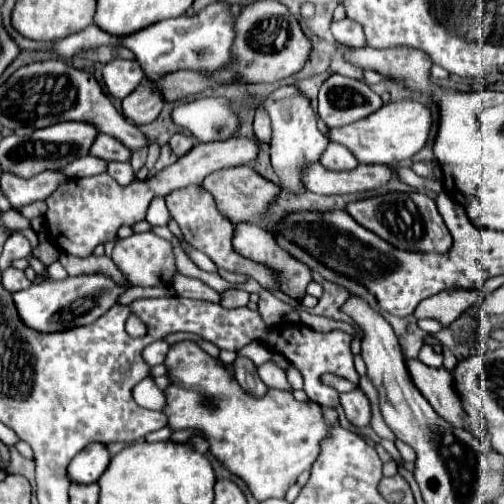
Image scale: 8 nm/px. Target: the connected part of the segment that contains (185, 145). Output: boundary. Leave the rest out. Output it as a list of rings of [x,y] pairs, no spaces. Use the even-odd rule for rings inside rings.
[[[175,134],[171,140],[169,140],[169,144],[171,144],[171,148],[173,148],[173,152],[177,154],[177,156],[183,156],[183,154],[187,154],[191,148],[193,148],[193,138],[189,136],[189,134]]]

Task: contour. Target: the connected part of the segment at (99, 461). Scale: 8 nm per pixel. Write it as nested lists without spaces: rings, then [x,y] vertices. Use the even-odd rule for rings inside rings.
[[[91,444],[81,450],[67,466],[69,482],[91,484],[97,482],[109,464],[109,452],[103,444]]]

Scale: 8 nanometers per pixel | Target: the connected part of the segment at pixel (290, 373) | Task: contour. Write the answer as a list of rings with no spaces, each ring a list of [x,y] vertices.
[[[289,363],[286,375],[293,390],[301,390],[303,388],[303,377],[291,363]]]

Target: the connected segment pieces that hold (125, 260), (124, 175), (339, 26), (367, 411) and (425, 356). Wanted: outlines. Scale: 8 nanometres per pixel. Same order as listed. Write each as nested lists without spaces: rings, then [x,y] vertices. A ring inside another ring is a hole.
[[[153,232],[131,234],[129,238],[119,238],[113,246],[111,258],[113,258],[115,266],[123,272],[123,276],[131,282],[131,286],[145,286],[145,288],[169,286],[173,276],[179,274],[179,270],[175,266],[173,244]]]
[[[111,162],[109,176],[113,176],[119,184],[129,184],[129,182],[133,182],[133,169],[129,162]]]
[[[349,18],[343,20],[333,20],[331,22],[331,32],[335,36],[335,40],[339,44],[347,44],[347,46],[365,46],[365,36],[359,24],[351,22]]]
[[[357,386],[355,390],[341,394],[341,406],[345,410],[347,420],[355,426],[355,428],[365,428],[371,424],[371,402],[365,396],[365,392]]]
[[[423,346],[421,352],[419,352],[419,360],[425,362],[427,366],[433,366],[433,368],[439,368],[443,364],[443,354],[437,354],[431,346]]]

